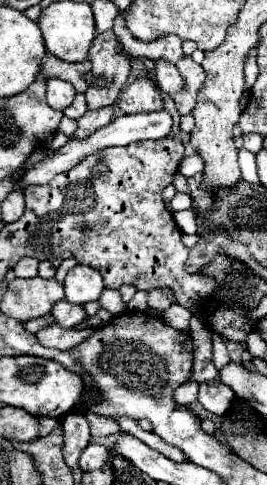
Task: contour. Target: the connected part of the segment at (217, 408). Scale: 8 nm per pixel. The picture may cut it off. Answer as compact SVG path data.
M210 381L200 385L198 401L206 411L224 417L232 407L232 403L236 401L236 395L228 385L222 385L220 381Z

